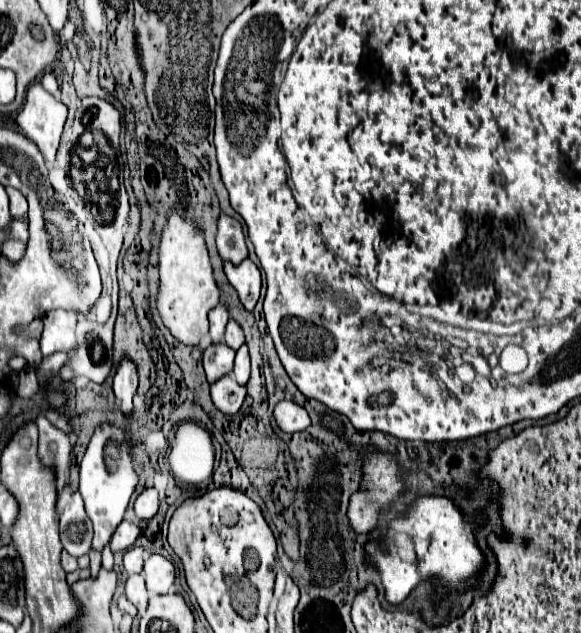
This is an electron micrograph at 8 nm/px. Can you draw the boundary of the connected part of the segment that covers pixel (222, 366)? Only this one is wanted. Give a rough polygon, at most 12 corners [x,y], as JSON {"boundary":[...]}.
{"boundary":[[224,342],[204,350],[210,384],[232,372],[236,352]]}

